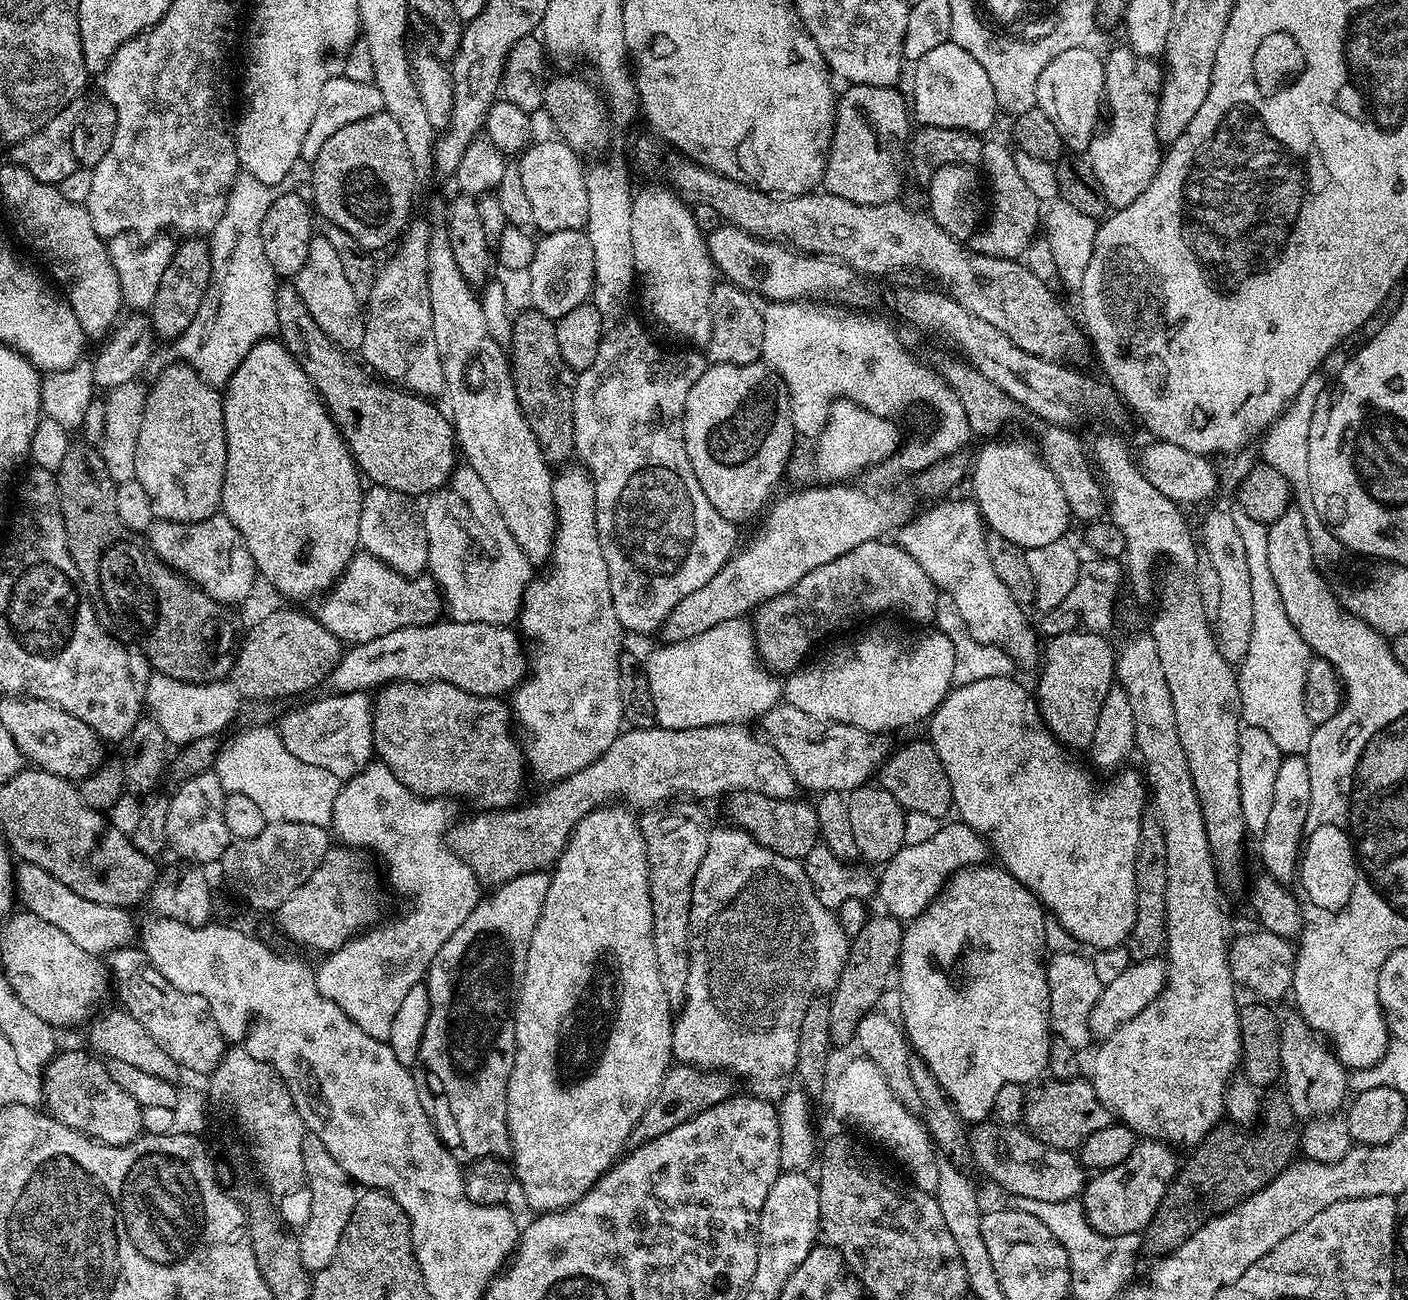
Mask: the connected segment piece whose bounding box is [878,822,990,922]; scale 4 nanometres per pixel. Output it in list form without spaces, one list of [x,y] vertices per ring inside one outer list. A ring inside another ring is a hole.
[[[963,822],[945,823],[934,834],[934,838],[921,842],[919,846],[905,844],[883,865],[878,876],[878,900],[885,904],[887,915],[901,922],[913,920],[944,888],[945,882],[958,870],[983,864],[989,859],[990,845],[980,833]]]

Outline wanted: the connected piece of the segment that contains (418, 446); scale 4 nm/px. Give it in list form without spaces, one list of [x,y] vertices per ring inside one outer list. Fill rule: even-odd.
[[[284,282],[277,287],[276,313],[280,343],[290,350],[302,370],[306,370],[332,415],[332,421],[344,435],[356,459],[357,469],[367,479],[369,476],[373,485],[388,487],[407,498],[424,498],[439,491],[450,480],[458,464],[456,429],[451,419],[443,411],[440,413],[431,399],[389,386],[369,375],[359,363],[356,365],[348,357],[351,355],[339,348],[324,333],[322,326],[314,322],[295,283]]]

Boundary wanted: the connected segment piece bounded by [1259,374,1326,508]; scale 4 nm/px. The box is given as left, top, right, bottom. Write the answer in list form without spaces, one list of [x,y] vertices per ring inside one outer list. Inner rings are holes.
[[[1320,374],[1306,378],[1306,382],[1302,382],[1302,388],[1294,394],[1294,398],[1285,408],[1284,413],[1267,428],[1259,441],[1259,443],[1261,442],[1259,459],[1263,463],[1274,466],[1274,470],[1278,470],[1278,474],[1282,474],[1288,479],[1295,507],[1298,508],[1312,500],[1310,450],[1308,447],[1314,431],[1312,419],[1316,416],[1316,403],[1319,402],[1320,395],[1324,392],[1324,383],[1326,383],[1325,377]]]

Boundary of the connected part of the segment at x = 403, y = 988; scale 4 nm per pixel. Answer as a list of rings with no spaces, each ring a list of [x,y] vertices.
[[[379,762],[368,764],[358,775],[343,781],[334,802],[330,828],[335,839],[353,850],[369,848],[372,852],[381,852],[388,863],[388,880],[393,890],[412,899],[408,904],[408,912],[402,913],[397,920],[385,919],[353,936],[338,950],[327,953],[320,968],[318,966],[315,969],[320,993],[342,1009],[355,1024],[362,1026],[370,1038],[388,1041],[394,1017],[398,1015],[406,994],[427,977],[428,968],[434,962],[438,950],[446,946],[446,938],[450,938],[450,934],[454,934],[454,930],[458,930],[458,926],[470,918],[474,906],[482,899],[482,881],[476,877],[474,869],[452,851],[446,839],[457,819],[455,810],[448,804],[451,803],[444,798],[425,798],[411,792],[402,786],[402,782],[398,782],[398,778],[394,778],[385,764]]]

